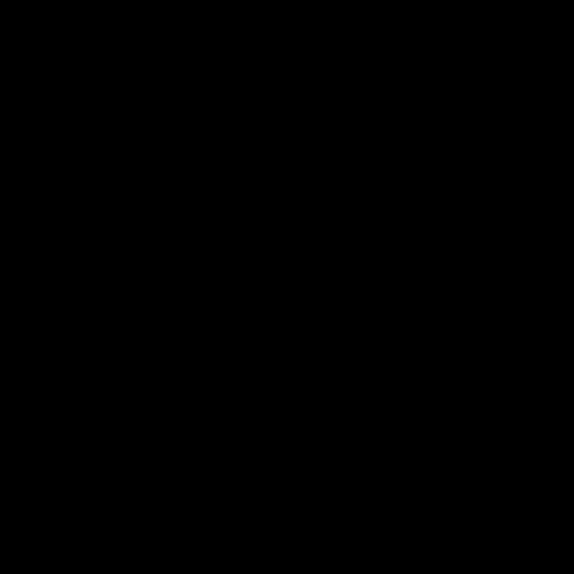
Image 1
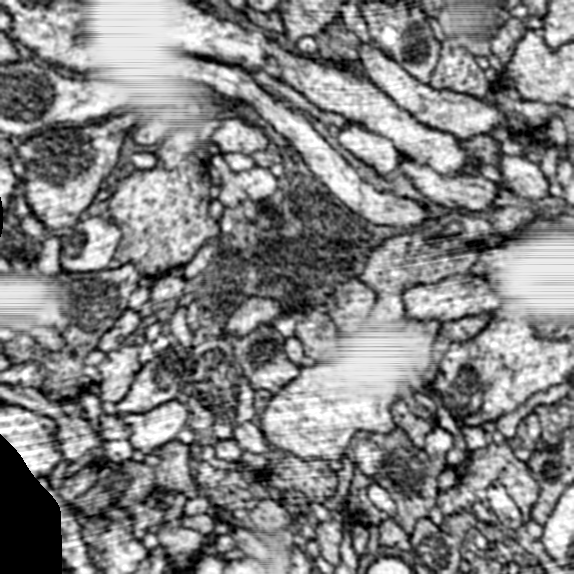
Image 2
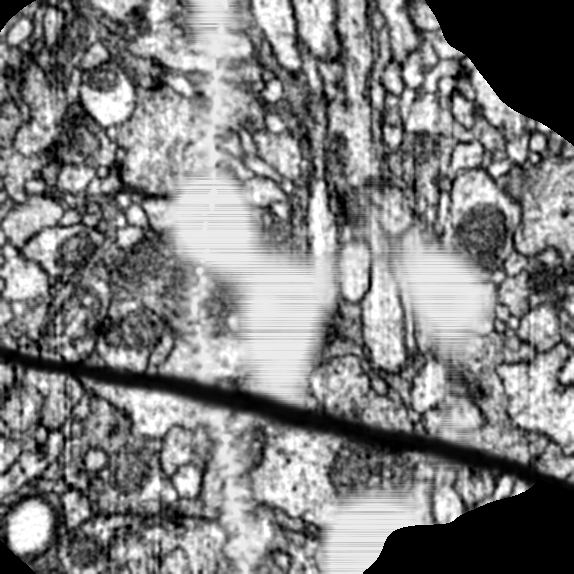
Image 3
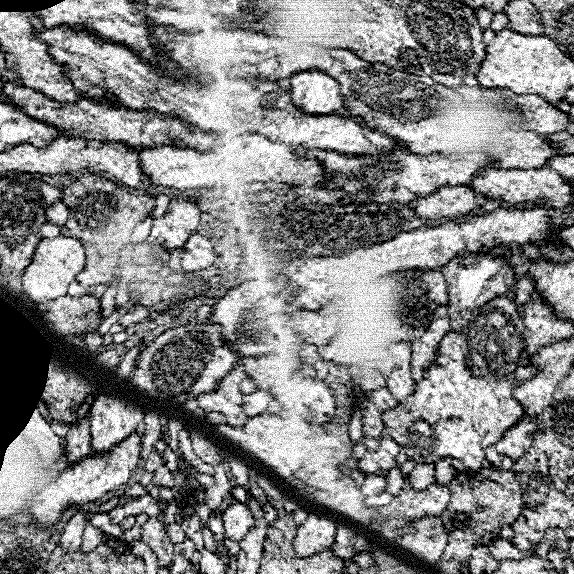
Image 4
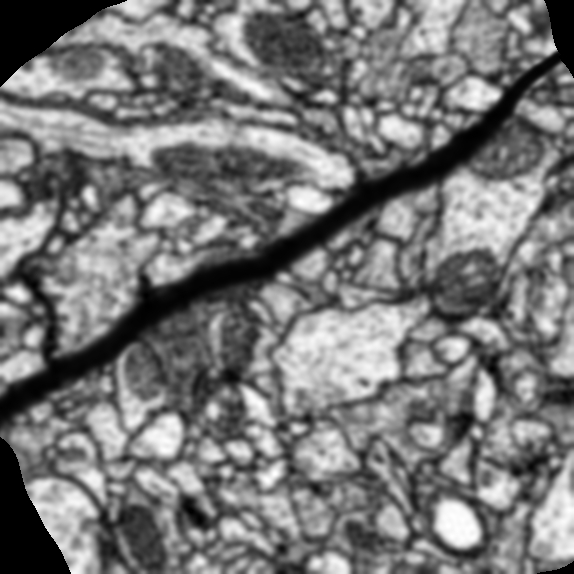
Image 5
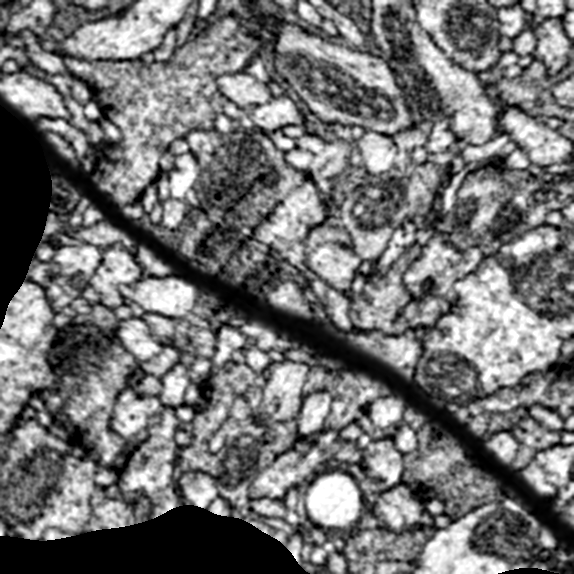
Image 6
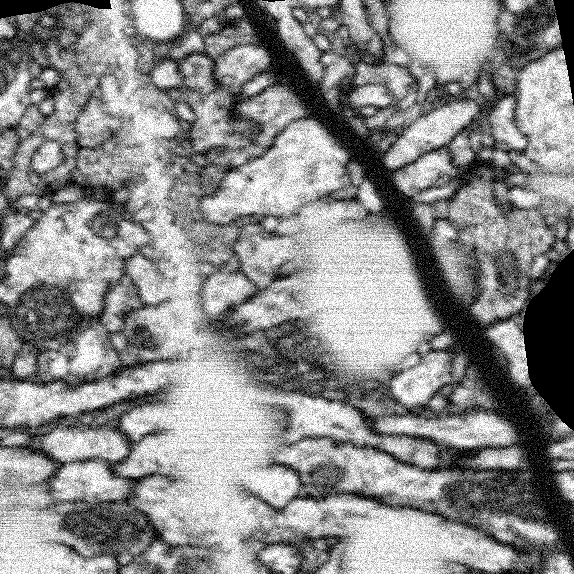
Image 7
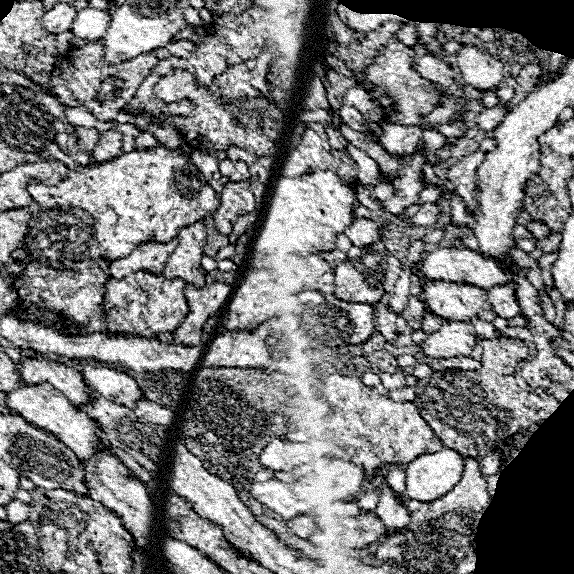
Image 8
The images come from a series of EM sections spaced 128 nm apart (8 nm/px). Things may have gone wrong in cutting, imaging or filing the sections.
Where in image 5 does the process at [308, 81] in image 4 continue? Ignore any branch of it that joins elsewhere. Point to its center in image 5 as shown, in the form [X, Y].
[310, 199]

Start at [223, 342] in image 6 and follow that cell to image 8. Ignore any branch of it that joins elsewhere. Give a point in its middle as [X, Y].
[403, 172]

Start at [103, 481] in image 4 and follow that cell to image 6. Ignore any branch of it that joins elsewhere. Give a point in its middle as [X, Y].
[168, 296]

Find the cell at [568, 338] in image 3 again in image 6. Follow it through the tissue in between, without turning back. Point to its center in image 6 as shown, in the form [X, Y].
[553, 47]

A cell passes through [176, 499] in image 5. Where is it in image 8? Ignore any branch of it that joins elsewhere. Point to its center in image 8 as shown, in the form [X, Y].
[505, 306]

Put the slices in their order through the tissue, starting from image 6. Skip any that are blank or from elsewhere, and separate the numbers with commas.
6, 5, 3, 2, 8, 7, 4

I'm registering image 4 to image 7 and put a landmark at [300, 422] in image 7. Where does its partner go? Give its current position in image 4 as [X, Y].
[281, 162]

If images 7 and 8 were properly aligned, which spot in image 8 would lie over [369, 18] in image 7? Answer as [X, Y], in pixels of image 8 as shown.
[516, 128]

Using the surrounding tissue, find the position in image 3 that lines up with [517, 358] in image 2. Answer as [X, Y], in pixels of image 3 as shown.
[292, 472]

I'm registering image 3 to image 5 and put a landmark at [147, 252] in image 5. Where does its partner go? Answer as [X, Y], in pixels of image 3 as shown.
[245, 148]

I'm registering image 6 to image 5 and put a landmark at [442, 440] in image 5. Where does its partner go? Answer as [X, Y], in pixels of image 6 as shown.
[374, 439]

